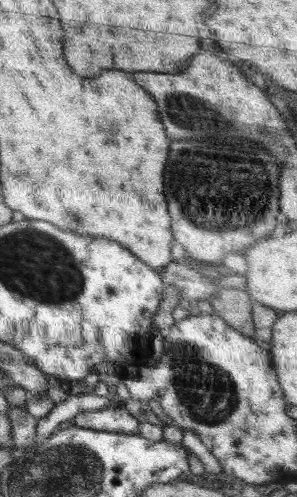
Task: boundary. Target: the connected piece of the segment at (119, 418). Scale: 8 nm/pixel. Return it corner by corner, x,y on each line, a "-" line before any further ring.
109,406
97,411
83,411
72,418
75,426
91,430
138,434
141,419
129,414
123,406

